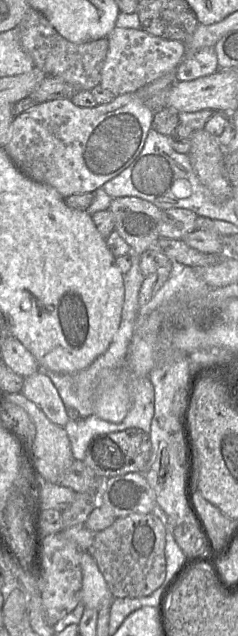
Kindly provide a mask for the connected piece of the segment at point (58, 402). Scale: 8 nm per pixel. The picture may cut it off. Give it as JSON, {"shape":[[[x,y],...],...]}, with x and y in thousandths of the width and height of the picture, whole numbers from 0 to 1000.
{"shape":[[[164,580],[109,593],[88,618],[151,635],[214,664],[256,671],[286,664],[265,629],[193,583]]]}

